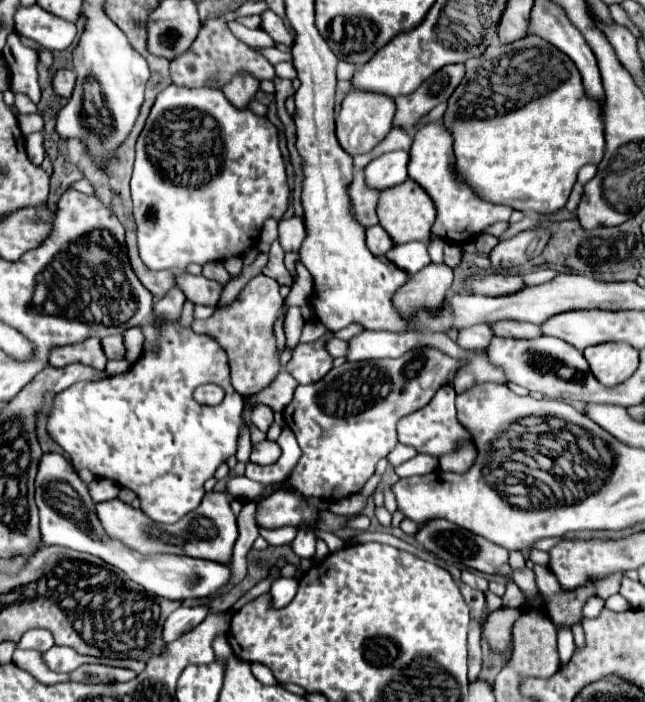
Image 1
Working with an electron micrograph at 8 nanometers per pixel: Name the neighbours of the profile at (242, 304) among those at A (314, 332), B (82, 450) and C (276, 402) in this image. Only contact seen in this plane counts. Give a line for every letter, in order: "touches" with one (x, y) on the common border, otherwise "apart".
A: apart
B: touches (226, 356)
C: touches (268, 386)

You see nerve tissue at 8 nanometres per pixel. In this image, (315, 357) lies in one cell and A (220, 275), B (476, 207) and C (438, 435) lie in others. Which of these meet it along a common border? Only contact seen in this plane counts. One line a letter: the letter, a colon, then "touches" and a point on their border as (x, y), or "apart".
A: apart
B: apart
C: apart

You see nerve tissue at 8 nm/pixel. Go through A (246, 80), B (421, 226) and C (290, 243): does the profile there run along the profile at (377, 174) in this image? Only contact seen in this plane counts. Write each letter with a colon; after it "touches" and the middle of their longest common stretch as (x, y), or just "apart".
A: apart
B: touches (394, 185)
C: apart

